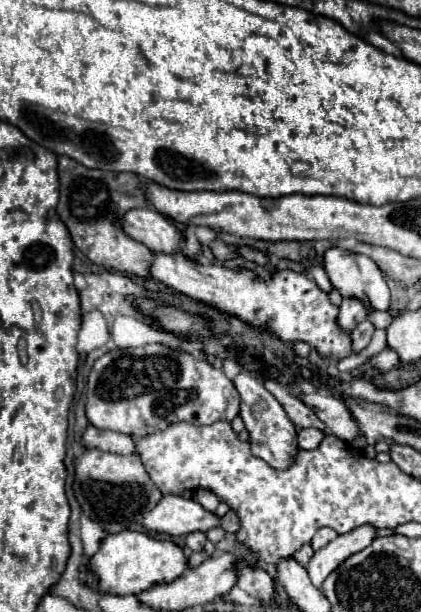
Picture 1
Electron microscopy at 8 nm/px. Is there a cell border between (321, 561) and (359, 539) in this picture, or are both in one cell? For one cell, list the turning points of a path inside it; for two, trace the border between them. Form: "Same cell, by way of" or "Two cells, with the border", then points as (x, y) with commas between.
Same cell, by way of (342, 550)

